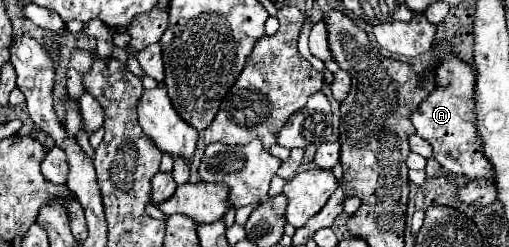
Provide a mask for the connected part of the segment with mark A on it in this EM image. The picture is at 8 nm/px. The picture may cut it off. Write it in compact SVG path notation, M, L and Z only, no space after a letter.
M446 57L446 61L442 65L436 67L436 91L430 93L418 107L418 111L412 113L412 123L416 127L416 133L426 139L432 147L434 147L434 159L448 171L452 173L460 173L466 171L464 175L470 179L492 179L490 173L490 165L488 161L484 161L484 153L480 153L480 145L476 145L476 113L472 113L472 97L474 97L474 85L476 81L472 81L472 69L470 65L464 65L462 61L458 61L456 57Z

